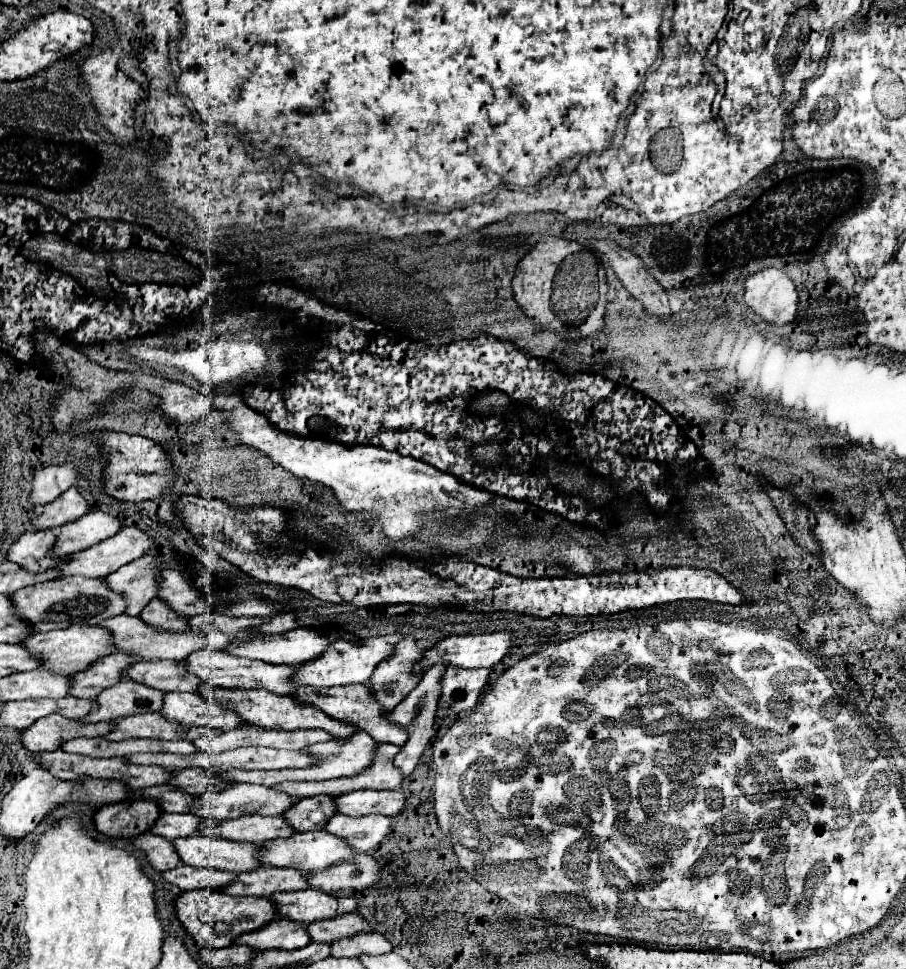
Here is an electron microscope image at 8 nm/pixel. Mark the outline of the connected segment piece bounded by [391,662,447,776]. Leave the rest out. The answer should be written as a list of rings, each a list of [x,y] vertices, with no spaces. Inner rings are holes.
[[[443,662],[431,666],[423,674],[421,682],[409,692],[409,696],[403,698],[403,702],[399,706],[395,706],[393,712],[391,712],[391,718],[395,718],[395,722],[403,722],[403,726],[407,726],[407,730],[411,730],[411,738],[401,748],[401,752],[395,756],[395,766],[399,766],[399,770],[403,770],[405,776],[409,776],[415,770],[423,750],[427,748],[429,740],[435,734],[433,724],[435,724],[435,712],[437,712],[437,702],[439,702],[439,692],[441,692],[441,676],[445,674],[445,670],[447,670],[447,666]]]

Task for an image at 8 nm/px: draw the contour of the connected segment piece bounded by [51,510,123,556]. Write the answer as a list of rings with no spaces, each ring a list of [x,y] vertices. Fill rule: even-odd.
[[[93,510],[75,522],[63,524],[57,530],[57,544],[51,554],[65,556],[65,554],[75,554],[75,552],[87,550],[87,548],[115,536],[121,528],[123,528],[123,524],[119,518],[115,518],[107,512],[101,512],[101,510]]]

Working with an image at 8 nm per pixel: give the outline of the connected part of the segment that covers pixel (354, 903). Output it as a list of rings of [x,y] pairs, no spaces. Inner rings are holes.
[[[313,888],[273,894],[271,902],[279,906],[281,916],[287,916],[297,922],[307,922],[307,924],[317,920],[331,920],[359,910],[359,900],[353,896],[333,896]]]

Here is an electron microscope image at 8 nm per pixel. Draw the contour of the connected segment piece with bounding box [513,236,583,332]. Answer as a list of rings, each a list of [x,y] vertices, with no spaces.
[[[543,236],[539,238],[539,242],[533,246],[533,250],[529,250],[521,262],[517,264],[517,270],[515,270],[515,278],[513,278],[513,294],[515,294],[515,300],[523,306],[525,314],[535,318],[535,322],[541,326],[541,328],[547,328],[551,332],[555,332],[555,328],[559,326],[561,330],[567,328],[565,322],[551,310],[551,286],[553,286],[553,278],[559,270],[559,264],[573,252],[579,252],[583,246],[575,240],[565,240],[565,238],[559,238],[559,236]]]

